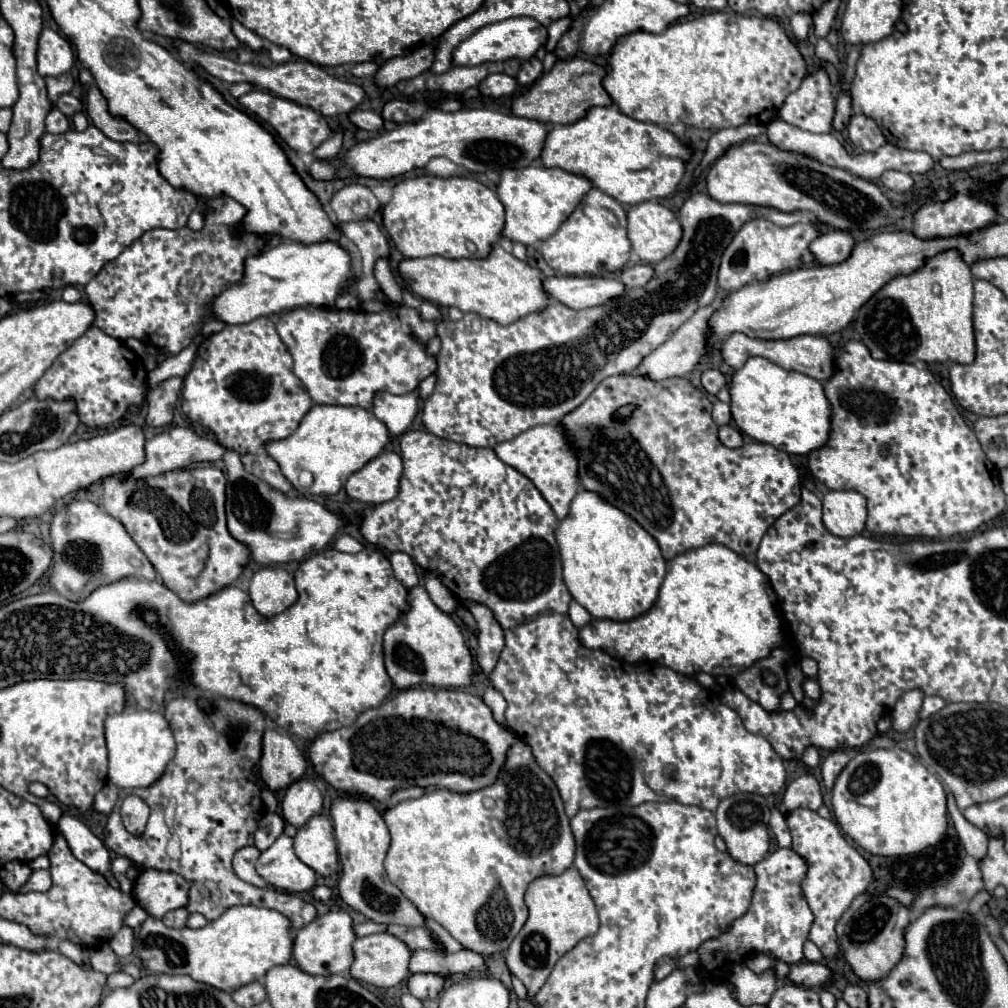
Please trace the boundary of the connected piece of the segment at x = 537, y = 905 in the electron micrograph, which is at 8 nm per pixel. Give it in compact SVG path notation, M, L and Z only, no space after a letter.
M574 867L556 877L540 877L532 881L524 899L530 909L530 917L522 931L514 937L504 957L510 973L516 975L526 985L528 993L532 991L530 997L534 997L534 993L548 979L556 961L574 949L582 939L594 937L598 933L598 913L584 879Z

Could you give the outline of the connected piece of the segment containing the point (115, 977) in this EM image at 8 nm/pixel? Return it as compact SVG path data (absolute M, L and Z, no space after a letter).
M116 971L116 973L110 973L110 975L108 975L108 987L110 987L110 989L128 987L128 985L132 985L132 983L134 983L134 979L132 979L130 975L122 973L122 971Z

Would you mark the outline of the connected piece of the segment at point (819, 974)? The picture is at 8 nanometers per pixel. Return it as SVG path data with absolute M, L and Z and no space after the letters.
M798 963L790 967L790 975L788 979L796 985L804 985L804 987L822 987L824 983L828 983L832 979L832 971L822 965L822 963Z

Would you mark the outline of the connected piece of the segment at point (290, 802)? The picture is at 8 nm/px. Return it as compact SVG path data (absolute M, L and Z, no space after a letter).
M300 779L286 789L282 801L282 815L290 825L294 827L304 825L310 817L318 815L320 809L322 809L322 793L312 781Z

